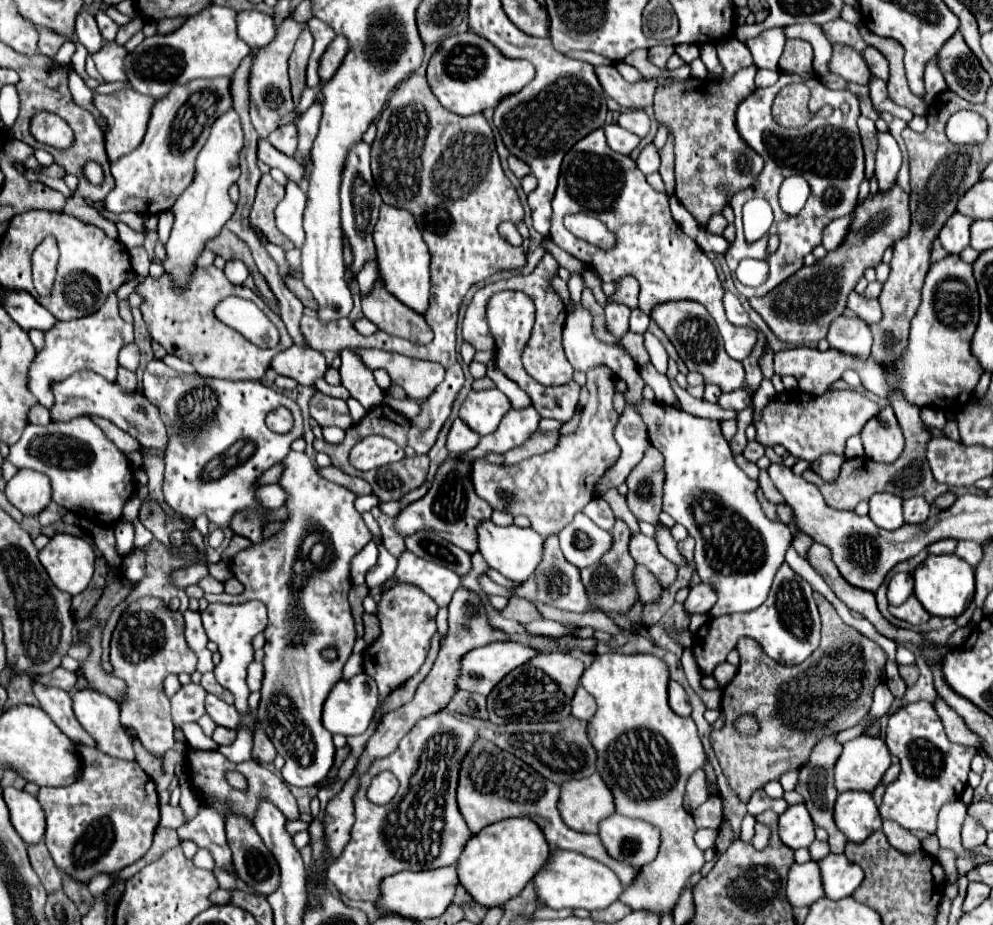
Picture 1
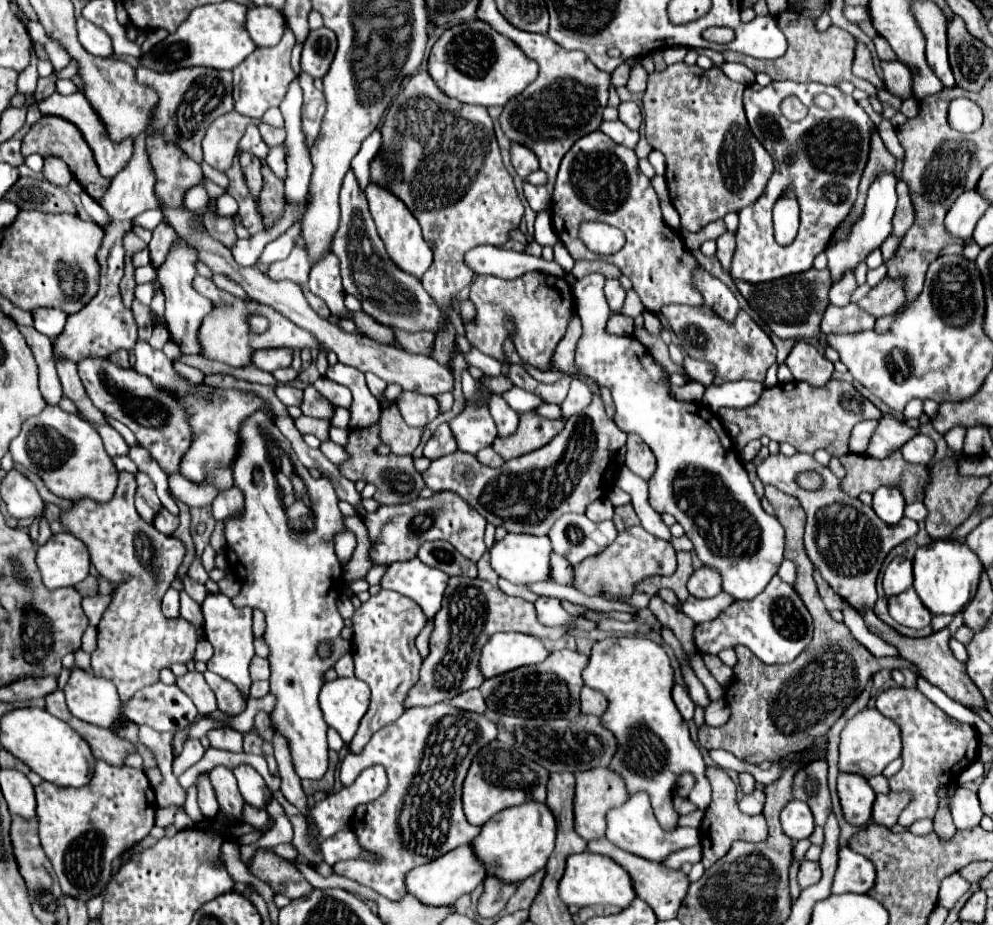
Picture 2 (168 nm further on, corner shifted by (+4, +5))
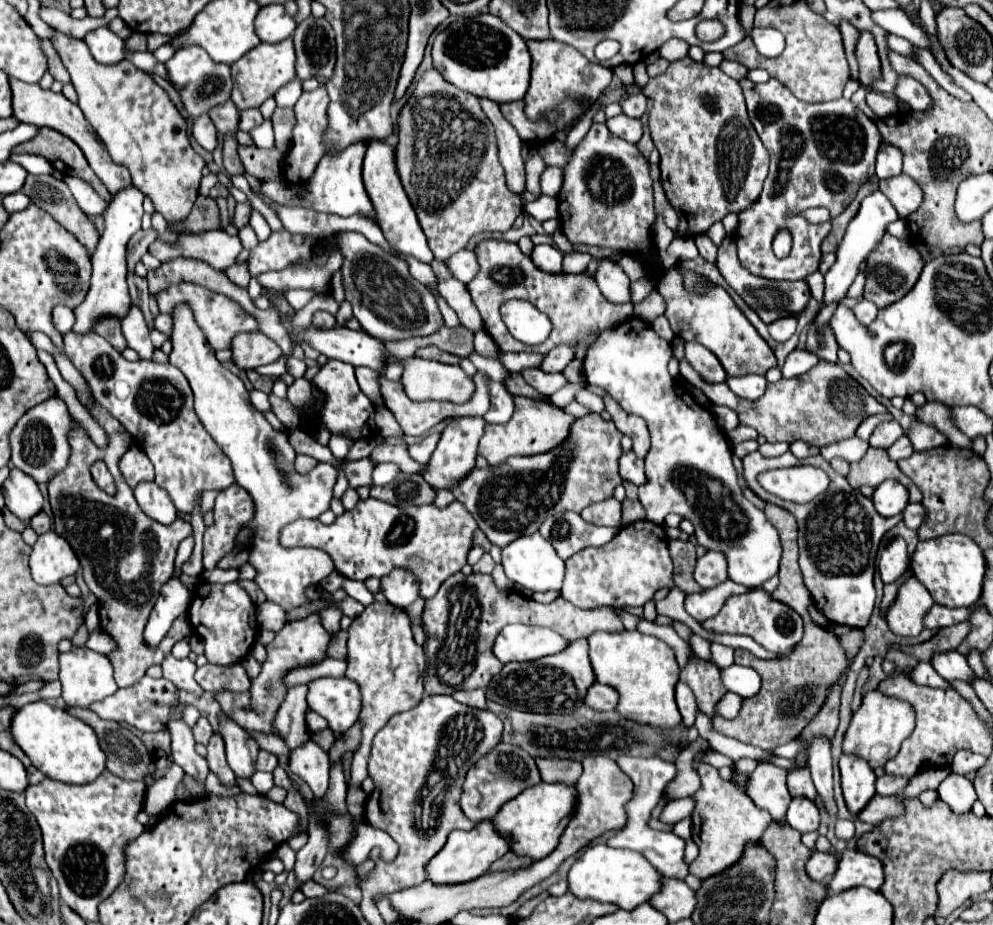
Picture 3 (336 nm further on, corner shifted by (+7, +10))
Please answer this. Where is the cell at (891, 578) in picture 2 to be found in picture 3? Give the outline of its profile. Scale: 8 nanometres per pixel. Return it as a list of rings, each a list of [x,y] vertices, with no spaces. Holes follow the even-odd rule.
[[[901,536],[893,538],[889,546],[883,550],[881,560],[879,560],[879,572],[885,584],[895,582],[909,566],[909,554],[907,554],[907,544]]]

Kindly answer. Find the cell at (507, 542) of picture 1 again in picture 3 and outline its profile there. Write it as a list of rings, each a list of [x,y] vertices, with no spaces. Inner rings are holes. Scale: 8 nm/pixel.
[[[531,534],[531,536],[523,536],[513,540],[511,544],[505,546],[505,550],[501,550],[503,556],[503,568],[505,574],[519,586],[527,588],[527,590],[539,590],[539,592],[547,592],[547,590],[561,590],[563,584],[563,576],[565,576],[565,562],[557,556],[557,552],[553,550],[553,546],[539,534]]]

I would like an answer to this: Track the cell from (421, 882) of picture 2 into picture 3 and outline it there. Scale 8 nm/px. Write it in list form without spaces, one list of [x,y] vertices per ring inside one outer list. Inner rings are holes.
[[[491,820],[475,824],[471,830],[453,830],[449,834],[447,844],[441,848],[441,852],[429,862],[427,866],[427,878],[437,884],[463,884],[471,878],[477,878],[489,870],[489,866],[501,858],[505,852],[509,852],[509,842],[501,838],[499,830]]]

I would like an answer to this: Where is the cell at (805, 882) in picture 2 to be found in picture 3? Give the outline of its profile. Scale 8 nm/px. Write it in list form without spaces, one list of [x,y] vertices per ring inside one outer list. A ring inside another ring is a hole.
[[[813,852],[813,856],[807,862],[807,874],[817,880],[829,880],[831,874],[835,874],[837,870],[837,856],[831,852]]]

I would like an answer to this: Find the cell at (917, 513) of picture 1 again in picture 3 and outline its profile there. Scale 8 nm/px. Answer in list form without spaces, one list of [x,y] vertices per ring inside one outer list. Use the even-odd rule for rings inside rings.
[[[909,504],[903,510],[903,522],[905,522],[907,528],[919,530],[919,526],[923,524],[923,520],[925,520],[925,508],[921,504]]]

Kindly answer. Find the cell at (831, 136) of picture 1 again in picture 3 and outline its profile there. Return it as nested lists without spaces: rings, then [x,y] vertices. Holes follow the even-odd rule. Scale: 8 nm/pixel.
[[[745,78],[739,82],[739,86],[743,88],[751,124],[757,130],[765,148],[769,150],[771,166],[769,166],[769,174],[767,174],[759,200],[739,214],[739,226],[735,230],[737,254],[739,254],[741,264],[751,274],[771,278],[771,280],[803,280],[805,276],[817,270],[819,258],[821,258],[821,242],[829,234],[831,224],[811,224],[801,216],[801,212],[807,208],[823,206],[831,212],[831,218],[839,216],[853,202],[857,190],[875,174],[875,156],[881,146],[881,134],[875,122],[867,118],[861,110],[857,110],[851,100],[839,98],[831,102],[809,104],[809,102],[797,100],[787,86],[783,86],[779,80],[773,80],[773,78],[765,84],[753,84],[751,80]],[[785,212],[795,212],[795,218],[781,220]],[[779,230],[789,230],[793,238],[793,250],[783,260],[771,254],[771,242]]]

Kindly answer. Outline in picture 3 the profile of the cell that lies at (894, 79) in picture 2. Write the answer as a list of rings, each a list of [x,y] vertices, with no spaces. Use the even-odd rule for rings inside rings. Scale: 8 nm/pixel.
[[[899,76],[899,84],[897,84],[895,94],[899,100],[905,100],[911,106],[911,110],[915,110],[915,112],[929,112],[933,108],[929,92],[925,90],[925,86],[921,86],[913,78]]]

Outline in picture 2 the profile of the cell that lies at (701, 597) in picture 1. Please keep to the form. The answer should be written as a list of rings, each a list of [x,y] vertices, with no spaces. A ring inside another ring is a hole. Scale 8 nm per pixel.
[[[700,567],[688,579],[688,591],[694,597],[714,597],[722,591],[720,573],[710,567]]]

